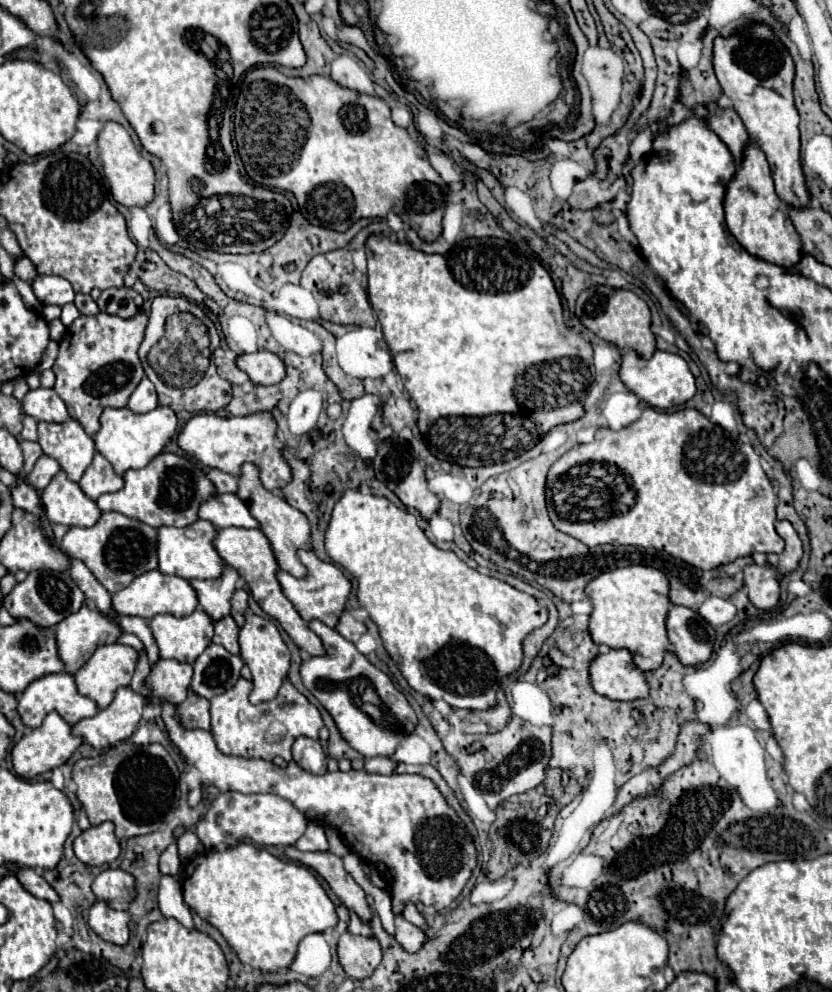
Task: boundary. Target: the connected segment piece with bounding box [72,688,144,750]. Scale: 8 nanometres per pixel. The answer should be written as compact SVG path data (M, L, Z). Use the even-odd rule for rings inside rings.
M120 688L106 710L100 710L96 716L74 724L72 734L82 736L84 742L96 750L114 746L116 742L132 736L142 718L142 710L144 698L130 688Z

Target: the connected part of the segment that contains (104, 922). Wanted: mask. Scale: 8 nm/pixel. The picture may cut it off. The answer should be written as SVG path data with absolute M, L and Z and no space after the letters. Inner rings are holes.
M96 902L88 912L90 928L104 940L112 944L128 942L128 912L112 910L106 902Z

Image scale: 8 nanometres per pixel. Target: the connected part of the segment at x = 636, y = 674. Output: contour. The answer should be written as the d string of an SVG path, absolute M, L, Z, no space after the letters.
M610 650L598 654L590 662L592 688L610 700L638 700L648 698L648 684L644 672L632 662L628 650Z

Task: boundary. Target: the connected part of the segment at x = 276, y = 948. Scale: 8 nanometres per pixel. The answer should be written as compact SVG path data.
M236 844L226 850L208 850L194 856L184 870L184 902L204 922L212 924L226 938L242 964L250 964L262 972L276 972L288 968L296 956L298 942L312 932L324 932L338 922L336 908L326 896L314 874L296 862L282 862L264 848L252 844Z

